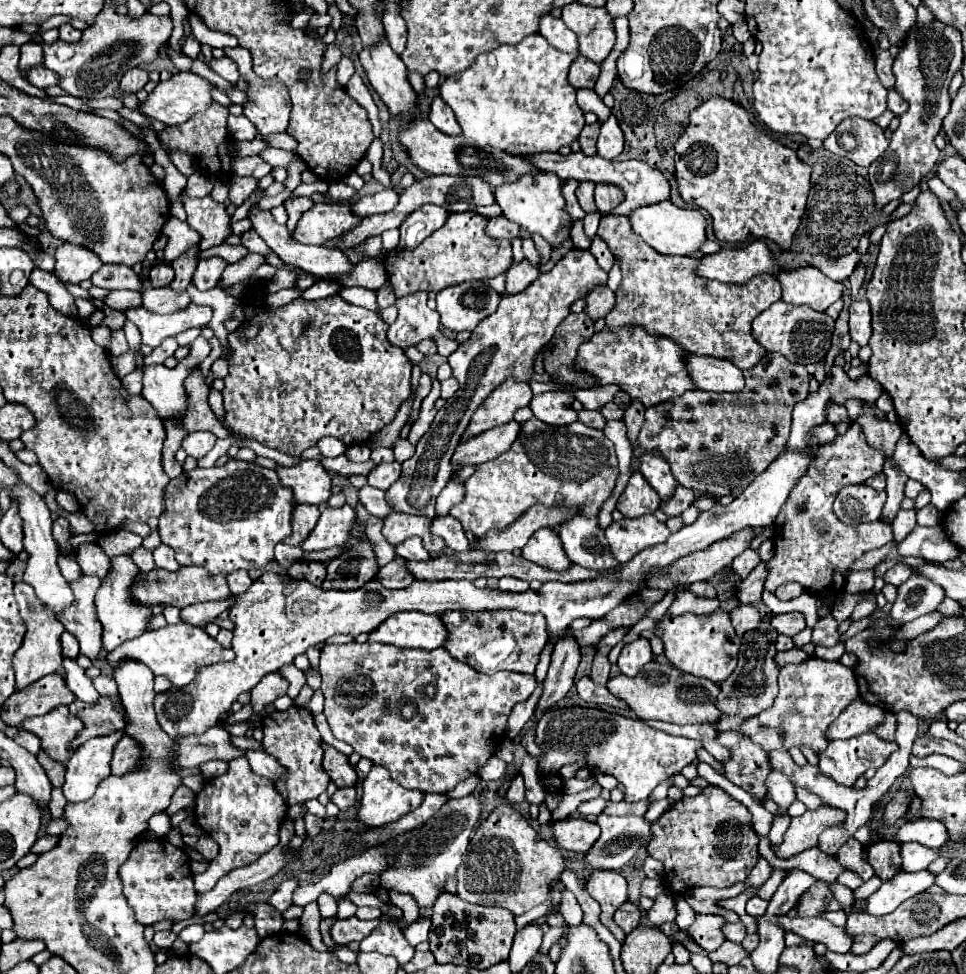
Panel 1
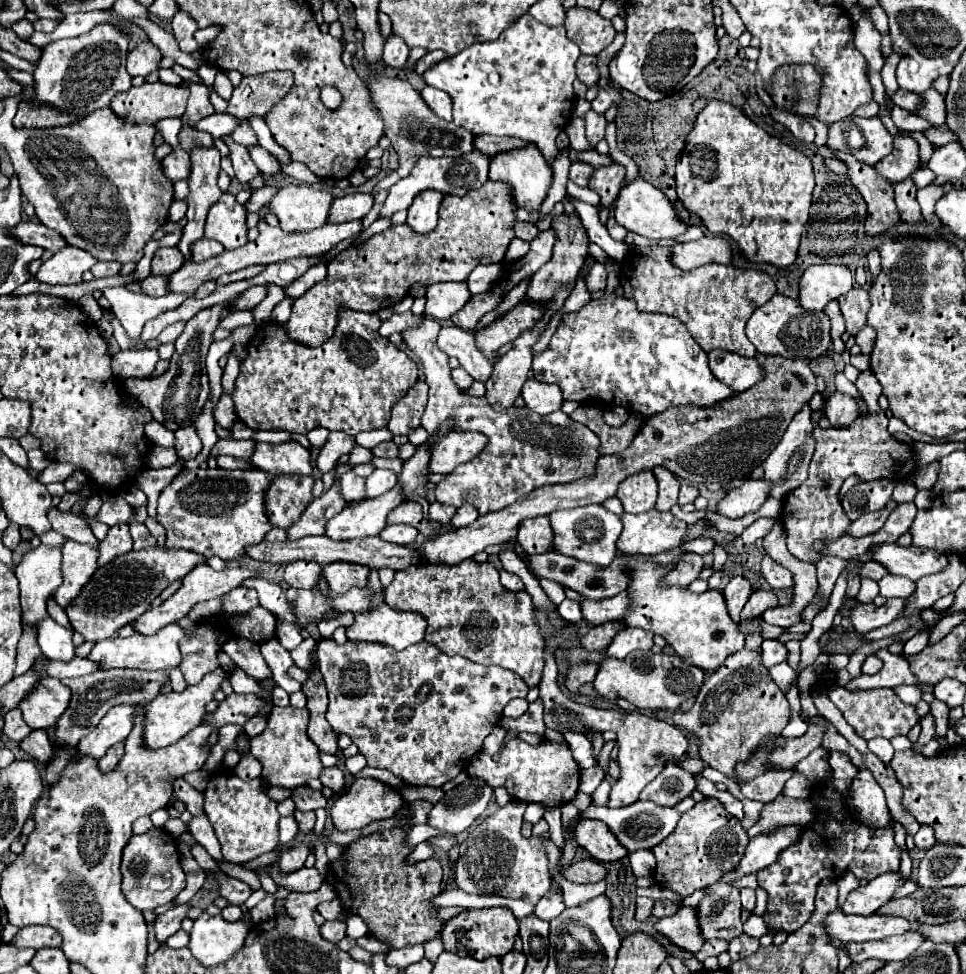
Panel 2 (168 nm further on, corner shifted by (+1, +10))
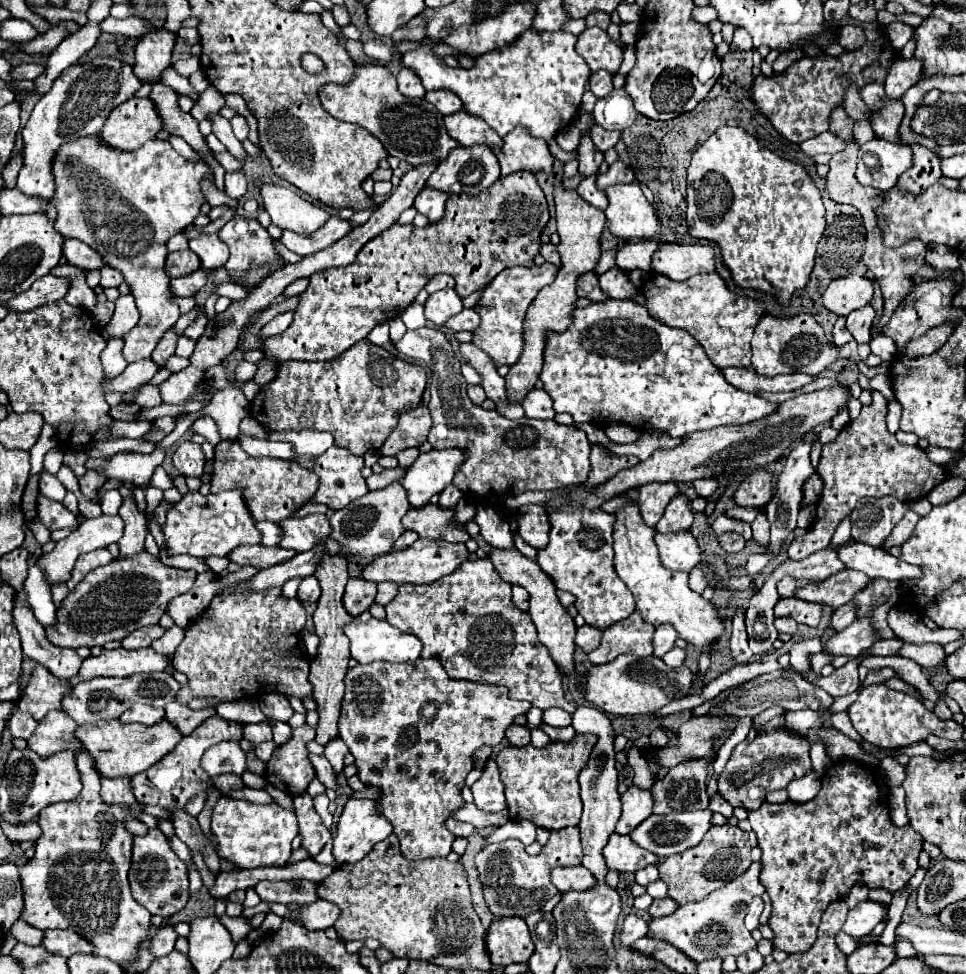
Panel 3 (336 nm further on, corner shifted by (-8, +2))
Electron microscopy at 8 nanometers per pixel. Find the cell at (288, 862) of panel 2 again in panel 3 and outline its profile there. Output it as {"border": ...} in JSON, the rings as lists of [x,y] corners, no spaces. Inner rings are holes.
{"border":[[[301,793],[301,795],[293,797],[293,805],[295,805],[297,821],[299,821],[299,833],[303,837],[301,847],[313,859],[315,855],[319,855],[319,851],[323,849],[323,845],[331,839],[331,833],[325,829],[321,817],[317,815],[317,811],[313,807],[311,795]]]}

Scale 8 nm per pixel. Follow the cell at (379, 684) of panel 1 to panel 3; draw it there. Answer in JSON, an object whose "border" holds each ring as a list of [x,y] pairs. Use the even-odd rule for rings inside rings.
{"border":[[[419,657],[409,663],[373,661],[369,665],[355,665],[347,671],[339,735],[355,757],[359,769],[357,777],[383,791],[379,811],[393,825],[393,833],[399,837],[405,857],[425,859],[447,857],[451,853],[455,835],[445,829],[445,819],[453,809],[465,803],[461,789],[465,787],[467,773],[473,769],[473,753],[485,745],[499,745],[513,719],[529,709],[529,701],[511,699],[503,685],[453,681],[435,659]]]}

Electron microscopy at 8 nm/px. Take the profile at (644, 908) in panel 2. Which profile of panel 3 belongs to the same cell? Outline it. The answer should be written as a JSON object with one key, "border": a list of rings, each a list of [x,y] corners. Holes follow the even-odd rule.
{"border":[[[627,915],[621,929],[621,943],[633,945],[633,941],[643,935],[647,935],[647,921],[643,921],[639,915]]]}

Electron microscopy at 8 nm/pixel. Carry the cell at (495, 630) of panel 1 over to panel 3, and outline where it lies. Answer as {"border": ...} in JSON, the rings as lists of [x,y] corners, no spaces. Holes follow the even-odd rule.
{"border":[[[477,559],[477,561],[465,561],[455,573],[441,577],[439,581],[427,583],[427,585],[399,585],[397,597],[385,605],[387,609],[387,621],[405,631],[413,633],[421,639],[423,651],[421,657],[437,657],[449,677],[453,679],[469,679],[477,683],[493,683],[493,685],[505,685],[509,687],[509,697],[525,699],[533,707],[549,709],[549,707],[561,707],[569,713],[575,711],[575,707],[565,699],[561,673],[553,659],[549,657],[547,649],[537,639],[537,629],[529,617],[527,611],[517,609],[511,601],[509,583],[505,583],[495,569],[491,569],[491,561]]]}

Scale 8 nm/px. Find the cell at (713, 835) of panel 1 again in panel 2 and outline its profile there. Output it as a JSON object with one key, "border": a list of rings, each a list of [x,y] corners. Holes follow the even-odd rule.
{"border":[[[710,797],[700,801],[694,805],[694,809],[682,815],[674,833],[656,845],[656,849],[652,849],[656,857],[654,879],[658,885],[678,893],[680,899],[686,899],[694,891],[712,885],[712,881],[718,881],[724,873],[732,871],[744,855],[748,841],[750,839],[740,821],[734,819],[718,799]]]}

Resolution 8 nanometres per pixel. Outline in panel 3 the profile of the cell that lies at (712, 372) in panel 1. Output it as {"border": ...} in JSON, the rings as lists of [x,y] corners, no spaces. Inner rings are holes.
{"border":[[[725,367],[723,369],[725,379],[741,391],[747,393],[783,393],[783,391],[793,391],[793,389],[801,389],[803,385],[807,385],[809,381],[813,381],[815,377],[809,375],[777,375],[777,377],[757,377],[757,373],[753,373],[753,369],[745,369],[745,367]]]}

